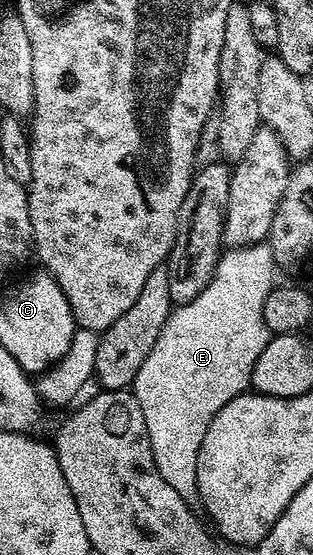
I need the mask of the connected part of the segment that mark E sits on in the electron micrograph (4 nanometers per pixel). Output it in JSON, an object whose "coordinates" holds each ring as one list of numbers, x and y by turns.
{"coordinates":[[267,242,228,248,216,263,216,272,206,290,202,290,198,298,173,307,166,318,166,326,162,326,162,334,158,334,158,342,154,342,154,350,146,354,146,362,138,366,138,374,131,382,130,391,138,398,138,406,142,406,142,418,146,418,146,430,158,474,162,474,162,478,178,490,183,500,192,502,200,496,198,454,210,422,218,410,226,406,226,402,249,391,255,363,270,339,262,318,262,306,266,302,266,294,270,294,274,286,272,268,274,261]]}

